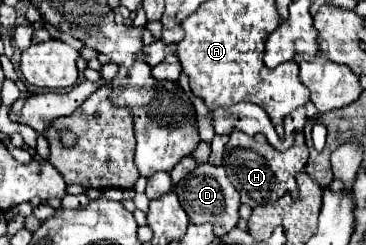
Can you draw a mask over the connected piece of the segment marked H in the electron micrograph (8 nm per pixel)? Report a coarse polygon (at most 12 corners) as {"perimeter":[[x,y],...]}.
{"perimeter":[[235,131],[223,167],[241,203],[269,205],[297,189],[303,147],[277,151]]}

